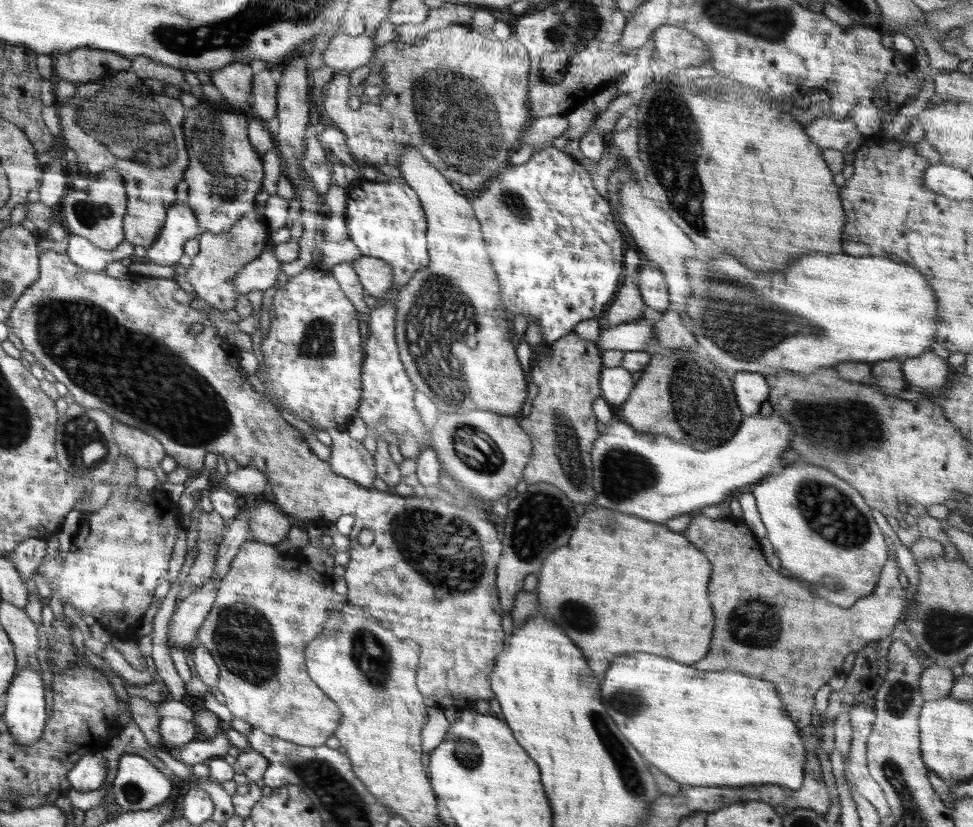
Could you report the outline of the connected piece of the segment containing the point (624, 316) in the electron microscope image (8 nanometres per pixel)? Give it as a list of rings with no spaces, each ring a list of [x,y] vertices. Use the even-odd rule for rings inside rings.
[[[627,275],[624,278],[624,283],[615,294],[616,299],[603,313],[603,316],[608,319],[610,327],[634,322],[644,316],[646,304],[643,301],[637,279]]]

